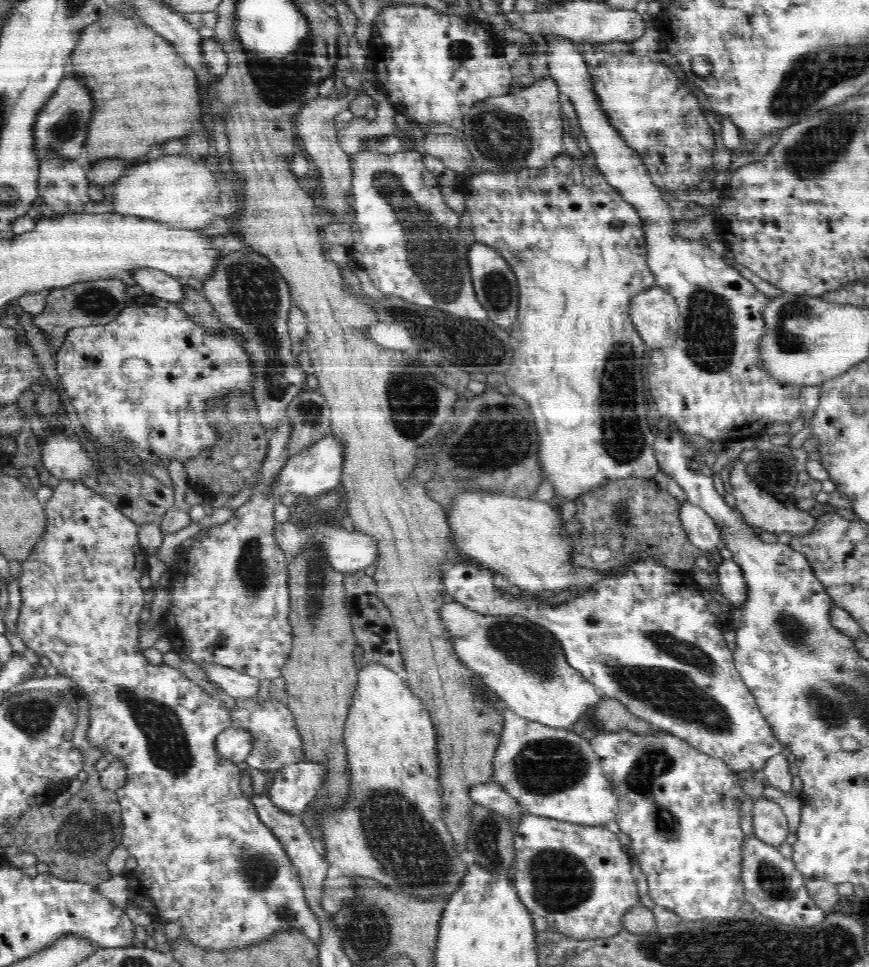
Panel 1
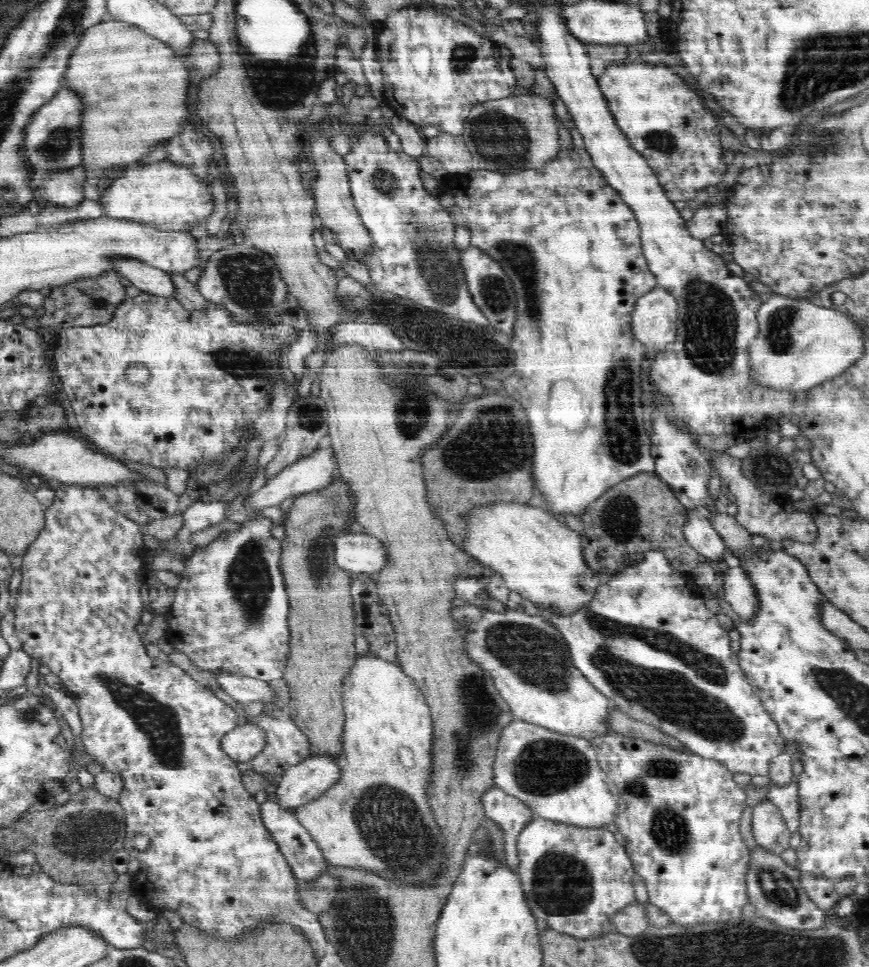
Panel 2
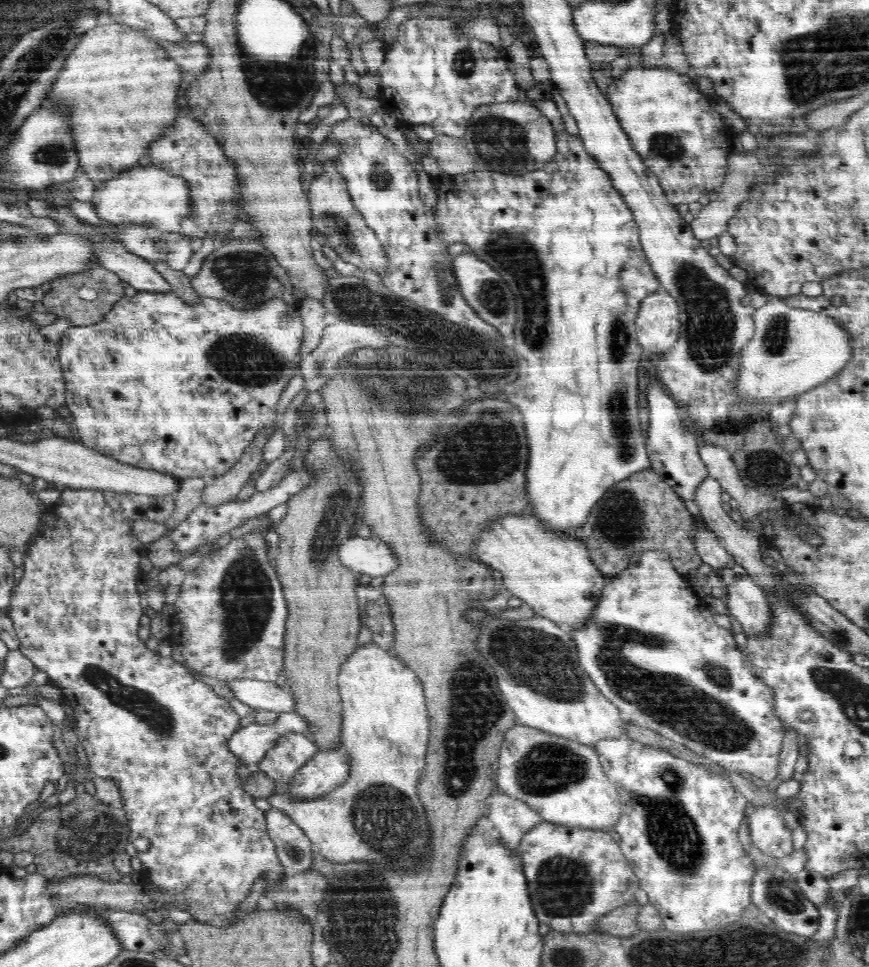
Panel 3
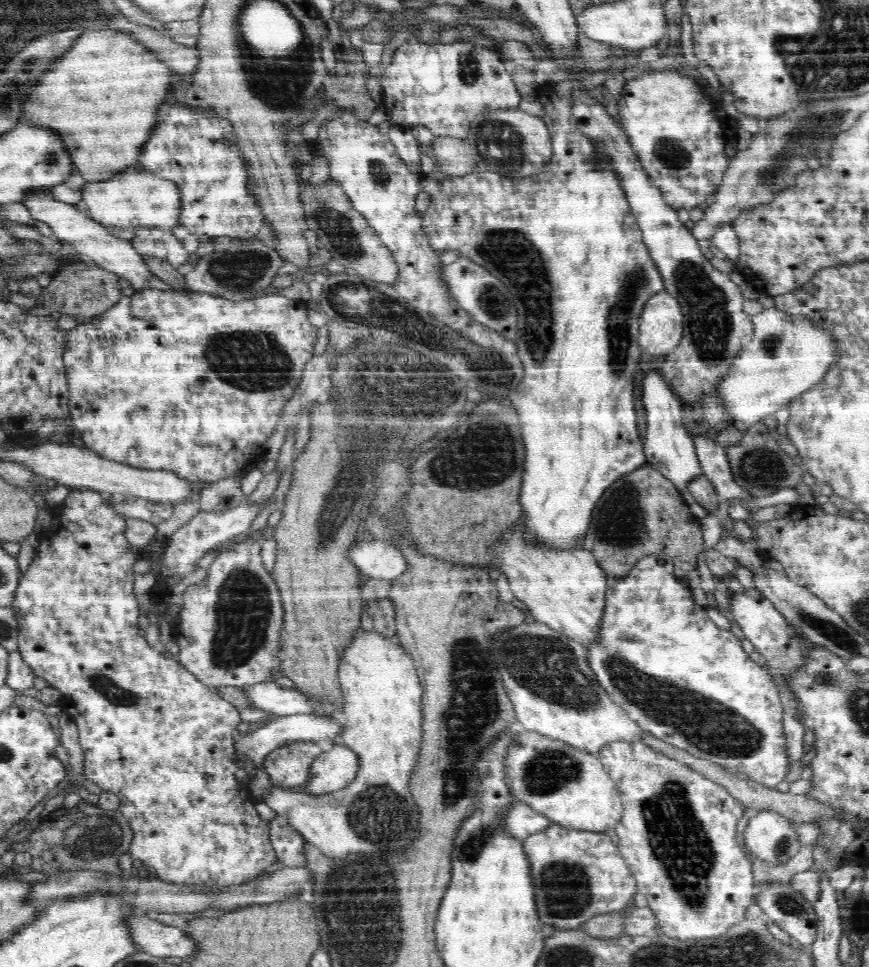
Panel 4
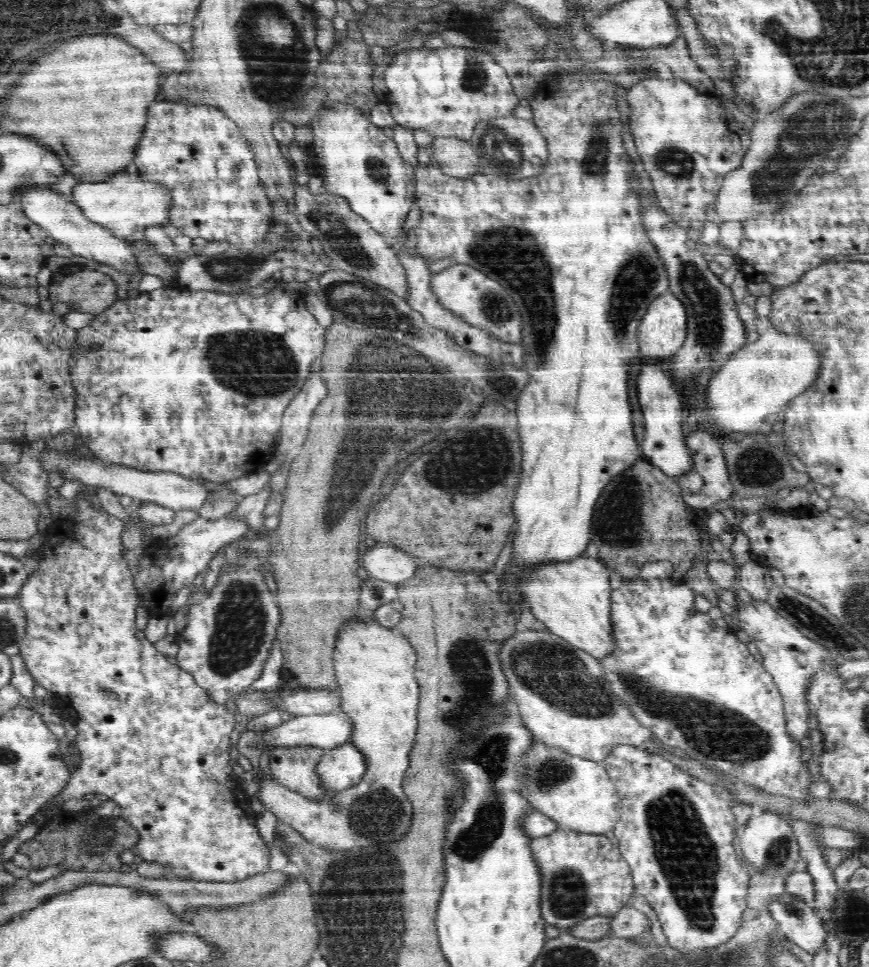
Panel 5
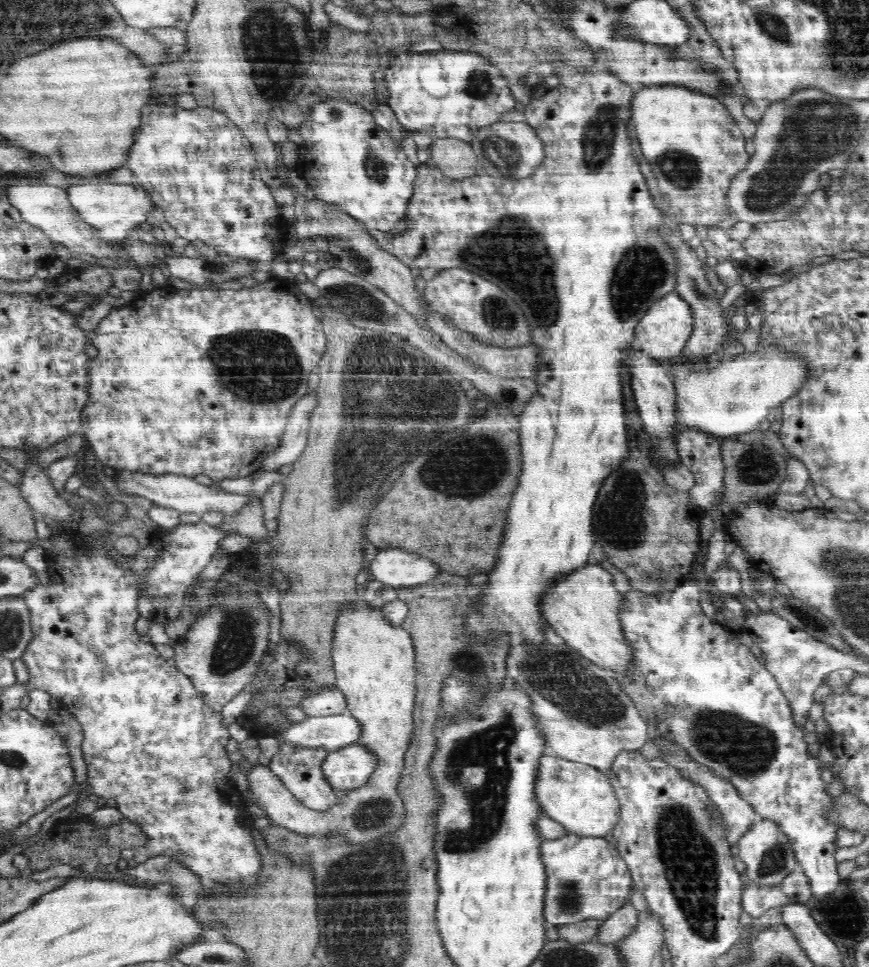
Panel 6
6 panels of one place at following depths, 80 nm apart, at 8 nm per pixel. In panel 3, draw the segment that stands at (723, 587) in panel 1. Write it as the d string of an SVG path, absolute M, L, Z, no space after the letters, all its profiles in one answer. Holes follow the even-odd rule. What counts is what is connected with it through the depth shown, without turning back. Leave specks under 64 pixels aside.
M748 574L736 575L736 578L737 581L726 588L726 608L740 622L743 633L754 638L754 634L766 632L772 626L771 600Z

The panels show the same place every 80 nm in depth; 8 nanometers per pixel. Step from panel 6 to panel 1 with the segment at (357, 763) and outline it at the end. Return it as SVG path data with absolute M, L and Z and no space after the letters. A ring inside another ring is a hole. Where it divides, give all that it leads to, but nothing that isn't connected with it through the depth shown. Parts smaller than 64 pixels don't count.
M304 760L284 766L274 775L271 789L266 792L271 802L282 811L301 817L320 794L326 767L322 763Z

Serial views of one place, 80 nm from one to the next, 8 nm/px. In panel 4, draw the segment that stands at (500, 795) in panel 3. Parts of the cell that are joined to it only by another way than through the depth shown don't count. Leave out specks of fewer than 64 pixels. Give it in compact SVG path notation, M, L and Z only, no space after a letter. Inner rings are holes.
M513 800L511 808L504 816L504 829L508 835L524 841L528 836L546 830L551 820L540 812L534 811L528 804Z

